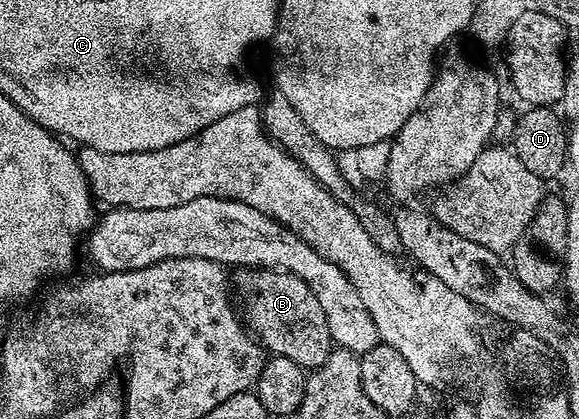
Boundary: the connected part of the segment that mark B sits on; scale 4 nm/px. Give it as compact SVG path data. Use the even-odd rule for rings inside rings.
M246 269L241 272L243 275L236 279L236 291L242 294L242 303L246 306L244 310L244 322L251 332L261 341L262 345L275 355L284 355L292 361L296 361L301 367L307 369L317 369L322 367L324 361L327 360L331 352L334 350L334 342L331 337L331 331L328 329L328 317L324 317L324 309L320 309L320 301L316 301L316 293L312 293L312 289L303 281L299 275L294 275L290 271L281 269Z

